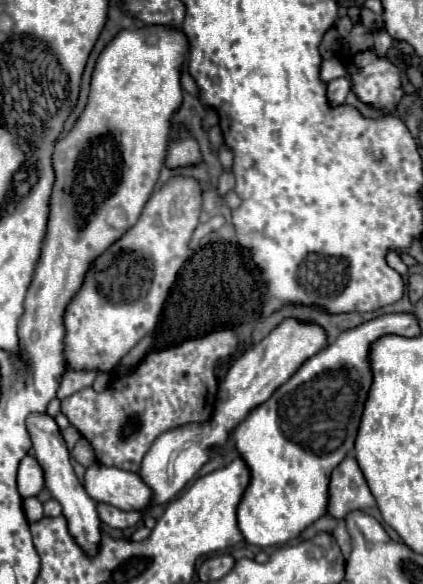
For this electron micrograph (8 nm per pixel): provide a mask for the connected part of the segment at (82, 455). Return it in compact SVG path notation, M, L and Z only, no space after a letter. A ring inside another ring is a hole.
M83 437L75 443L75 447L73 447L73 451L71 451L71 457L73 457L73 459L77 459L83 467L93 465L93 461L95 461L95 453L93 453L91 445L89 445Z

